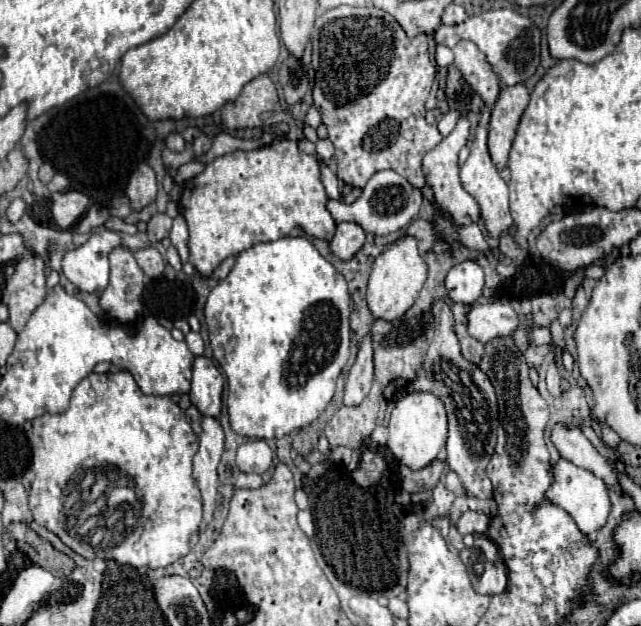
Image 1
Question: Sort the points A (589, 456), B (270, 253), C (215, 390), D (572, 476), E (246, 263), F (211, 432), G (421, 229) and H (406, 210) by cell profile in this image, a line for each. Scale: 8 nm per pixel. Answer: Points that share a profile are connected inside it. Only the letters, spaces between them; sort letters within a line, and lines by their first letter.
A
B E
C
D
F
G
H

